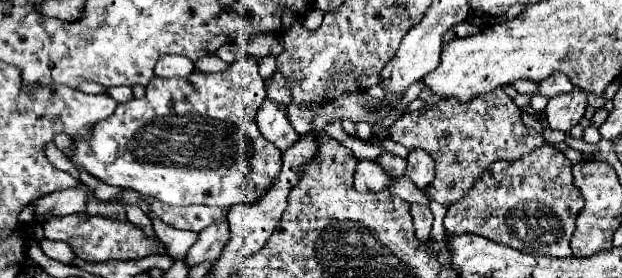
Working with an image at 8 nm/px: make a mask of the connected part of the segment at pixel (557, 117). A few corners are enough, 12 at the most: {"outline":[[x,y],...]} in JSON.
{"outline":[[574,86],[552,96],[544,112],[552,130],[570,132],[588,100]]}

